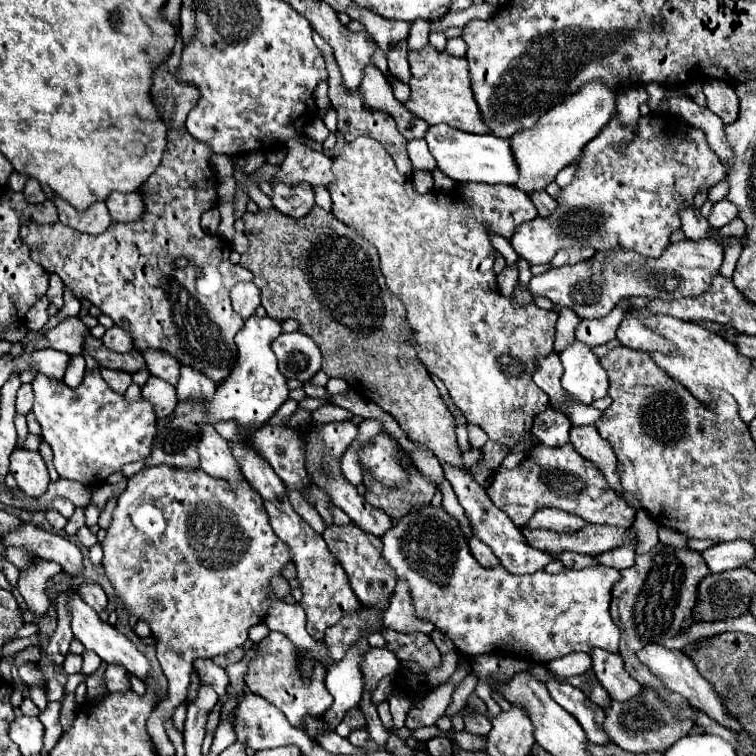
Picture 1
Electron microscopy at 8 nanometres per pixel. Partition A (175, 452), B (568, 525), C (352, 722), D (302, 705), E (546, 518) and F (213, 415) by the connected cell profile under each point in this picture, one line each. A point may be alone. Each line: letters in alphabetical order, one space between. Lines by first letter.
A F
B E
C
D

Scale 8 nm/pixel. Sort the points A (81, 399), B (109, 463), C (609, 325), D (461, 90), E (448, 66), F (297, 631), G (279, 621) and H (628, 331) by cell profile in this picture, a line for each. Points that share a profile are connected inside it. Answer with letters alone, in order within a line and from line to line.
A B
C
D E
F G
H

